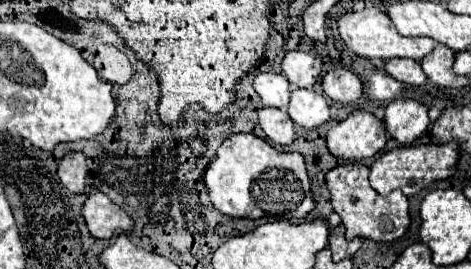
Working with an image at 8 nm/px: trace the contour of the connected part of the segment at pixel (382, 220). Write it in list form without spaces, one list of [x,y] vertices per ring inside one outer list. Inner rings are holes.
[[[347,163],[341,167],[335,167],[327,173],[327,187],[331,193],[331,203],[335,213],[341,217],[341,223],[345,225],[347,233],[345,239],[371,239],[371,241],[397,241],[409,227],[409,203],[407,197],[401,191],[393,191],[387,197],[379,195],[369,185],[369,169],[361,163]]]

